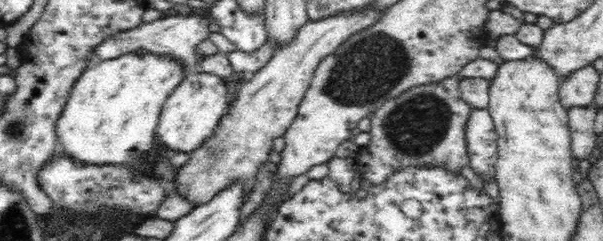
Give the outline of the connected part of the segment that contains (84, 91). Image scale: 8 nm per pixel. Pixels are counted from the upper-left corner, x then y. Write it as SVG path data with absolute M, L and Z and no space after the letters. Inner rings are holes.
M147 52L126 53L116 59L98 61L89 65L75 81L70 97L56 122L56 134L64 146L63 153L84 164L134 165L145 152L154 148L156 125L168 96L184 81L184 69L177 60Z

